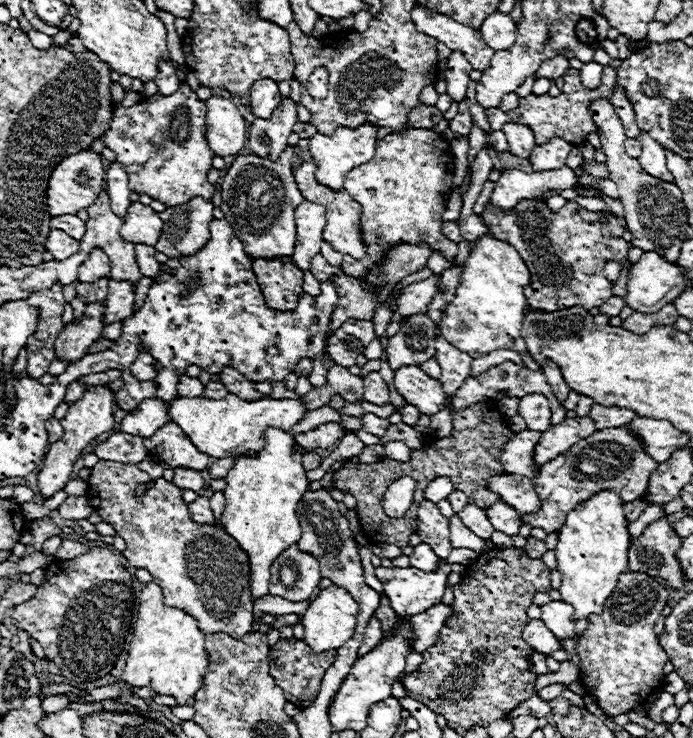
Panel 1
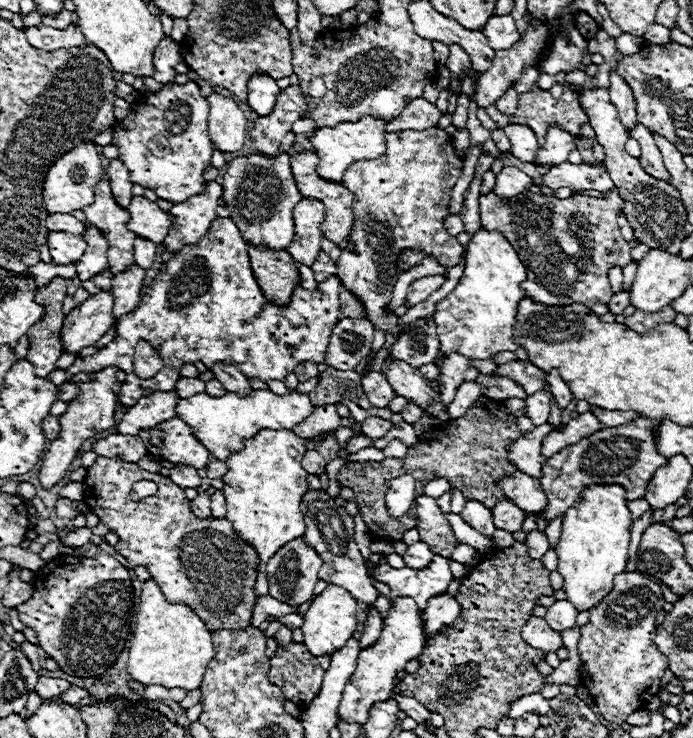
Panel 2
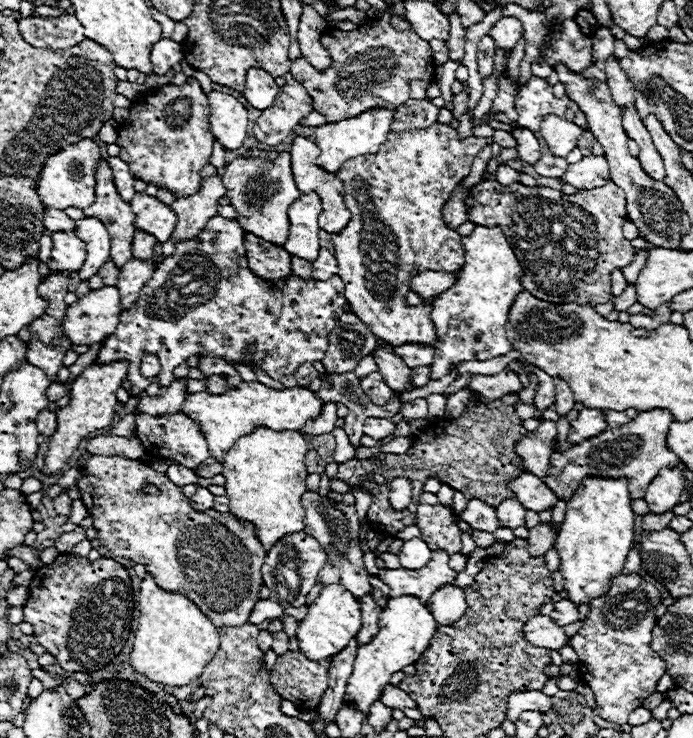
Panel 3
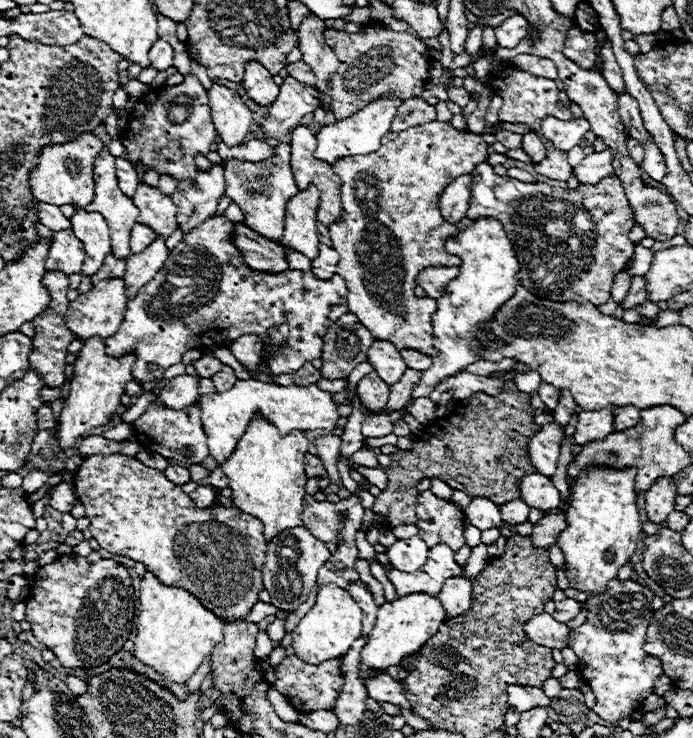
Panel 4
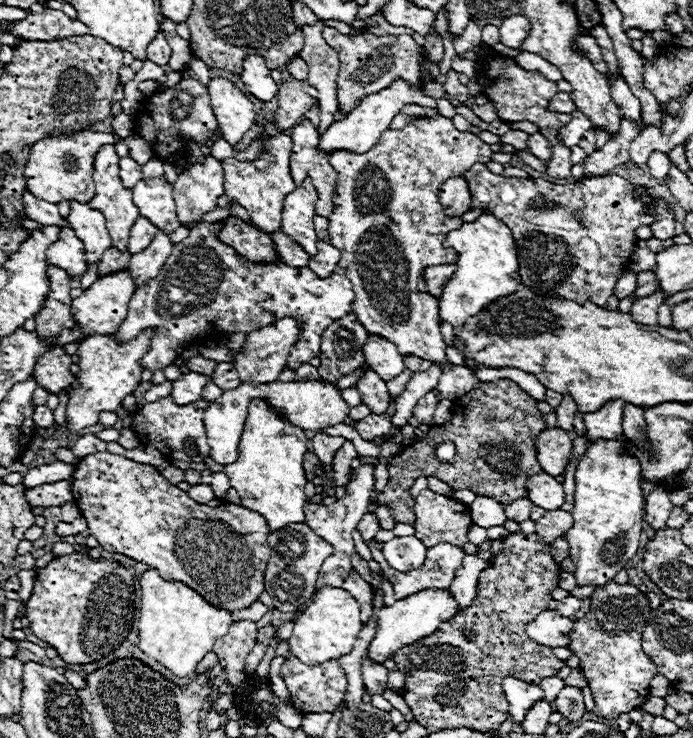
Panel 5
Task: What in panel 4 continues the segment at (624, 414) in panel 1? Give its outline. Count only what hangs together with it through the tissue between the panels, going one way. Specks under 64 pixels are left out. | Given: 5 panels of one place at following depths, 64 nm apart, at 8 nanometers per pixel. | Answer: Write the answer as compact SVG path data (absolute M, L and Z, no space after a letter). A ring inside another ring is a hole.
M626 406L626 408L618 408L614 412L614 426L616 430L626 430L628 426L634 426L640 418L640 410L634 406Z

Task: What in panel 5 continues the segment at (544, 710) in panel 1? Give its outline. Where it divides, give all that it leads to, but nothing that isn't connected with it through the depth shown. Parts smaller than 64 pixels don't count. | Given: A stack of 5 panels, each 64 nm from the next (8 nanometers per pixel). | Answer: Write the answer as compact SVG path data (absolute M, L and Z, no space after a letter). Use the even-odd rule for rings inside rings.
M504 678L504 694L510 706L510 716L514 722L522 722L524 714L544 698L544 692L536 684L526 684L516 678Z

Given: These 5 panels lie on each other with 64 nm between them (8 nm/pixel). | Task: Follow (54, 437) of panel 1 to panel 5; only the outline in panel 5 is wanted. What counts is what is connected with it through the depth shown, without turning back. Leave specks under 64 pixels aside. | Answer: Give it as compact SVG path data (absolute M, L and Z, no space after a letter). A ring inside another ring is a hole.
M36 406L32 418L34 418L38 428L48 428L48 426L54 424L54 412L50 408L46 408L46 406Z

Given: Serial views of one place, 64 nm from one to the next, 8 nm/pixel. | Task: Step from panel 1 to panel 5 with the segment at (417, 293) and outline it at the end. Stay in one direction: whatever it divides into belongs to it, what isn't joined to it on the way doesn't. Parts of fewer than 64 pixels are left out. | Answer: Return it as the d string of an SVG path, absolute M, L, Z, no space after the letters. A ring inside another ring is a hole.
M438 264L438 266L428 266L424 270L424 282L428 286L428 294L440 298L444 284L452 278L456 272L456 264Z

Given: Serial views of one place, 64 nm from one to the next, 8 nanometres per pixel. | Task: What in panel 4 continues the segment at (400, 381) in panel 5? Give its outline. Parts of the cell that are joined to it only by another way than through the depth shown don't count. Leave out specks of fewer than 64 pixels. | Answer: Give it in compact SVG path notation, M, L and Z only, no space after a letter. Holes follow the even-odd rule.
M406 370L404 378L400 378L398 384L389 386L390 398L385 409L380 413L390 414L390 412L400 412L406 406L406 402L410 400L412 388L414 388L414 384L418 384L420 376L422 376L422 372L418 372L418 370Z

